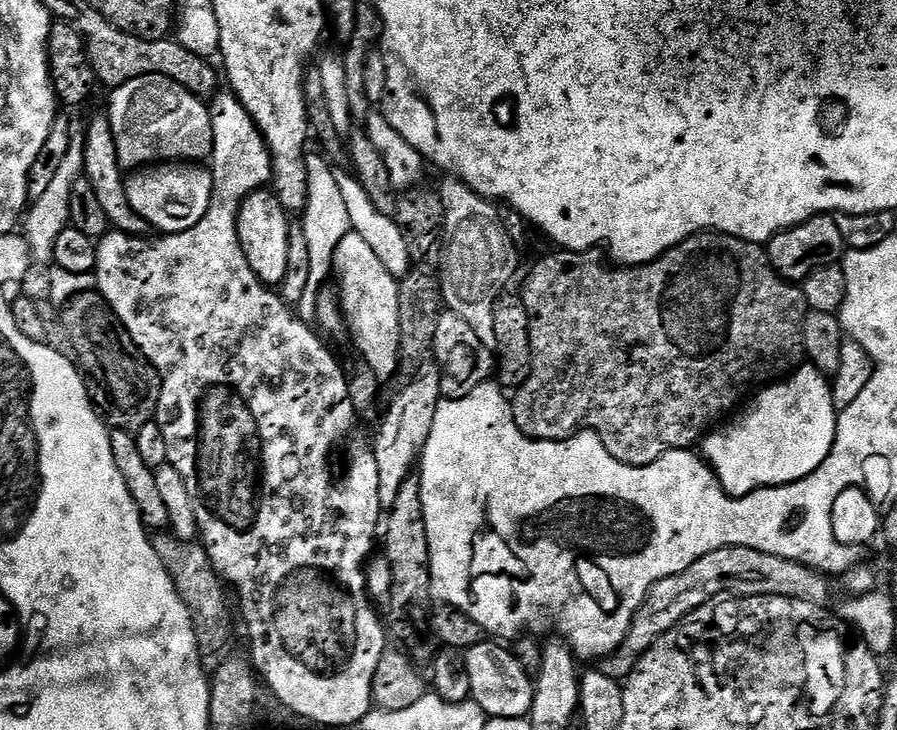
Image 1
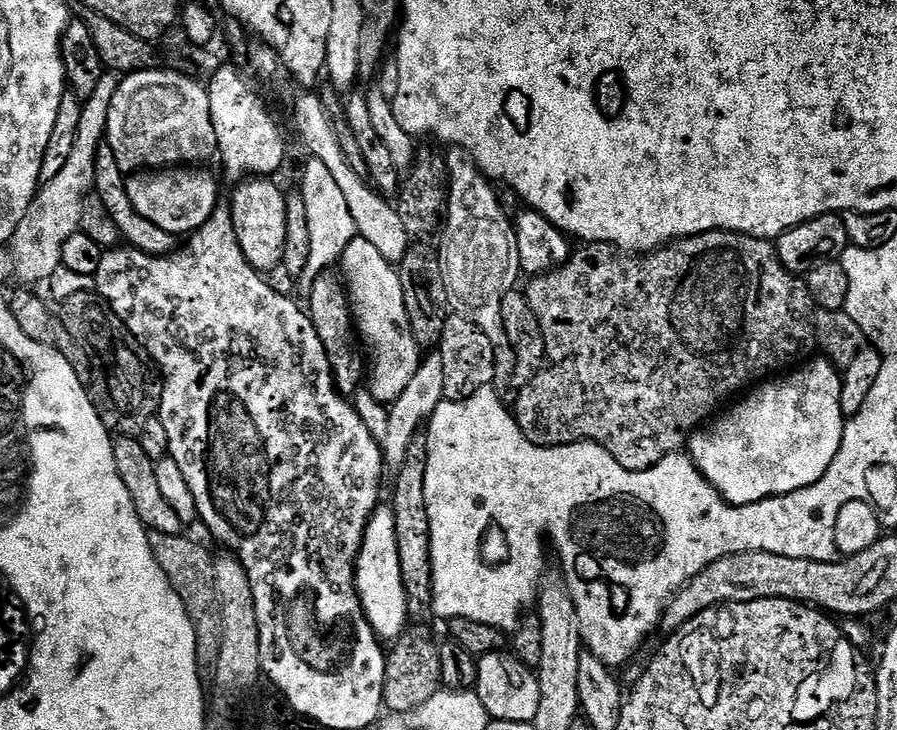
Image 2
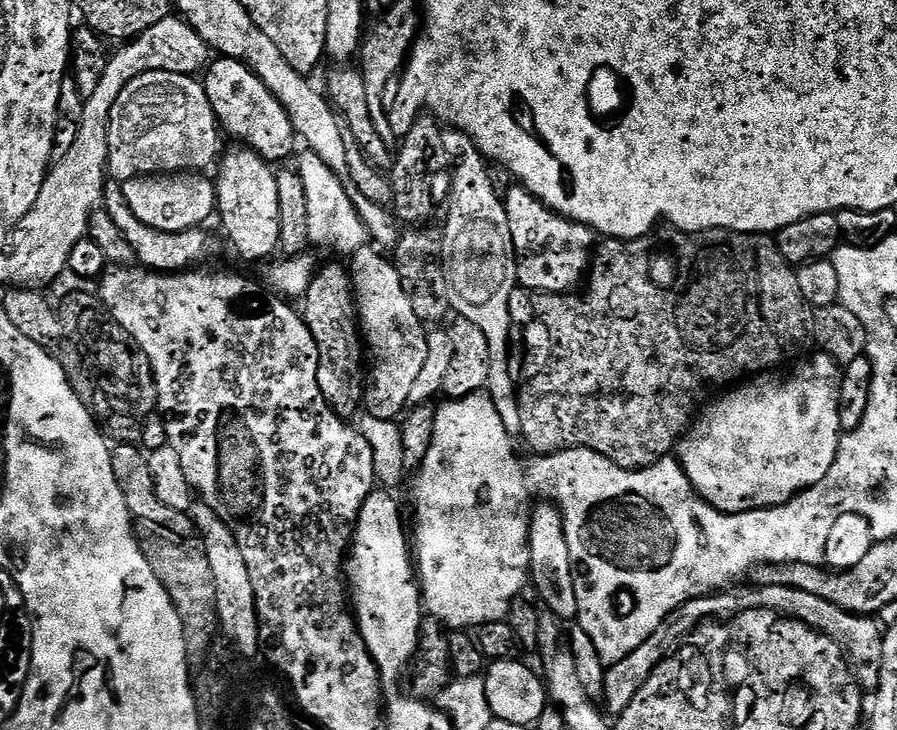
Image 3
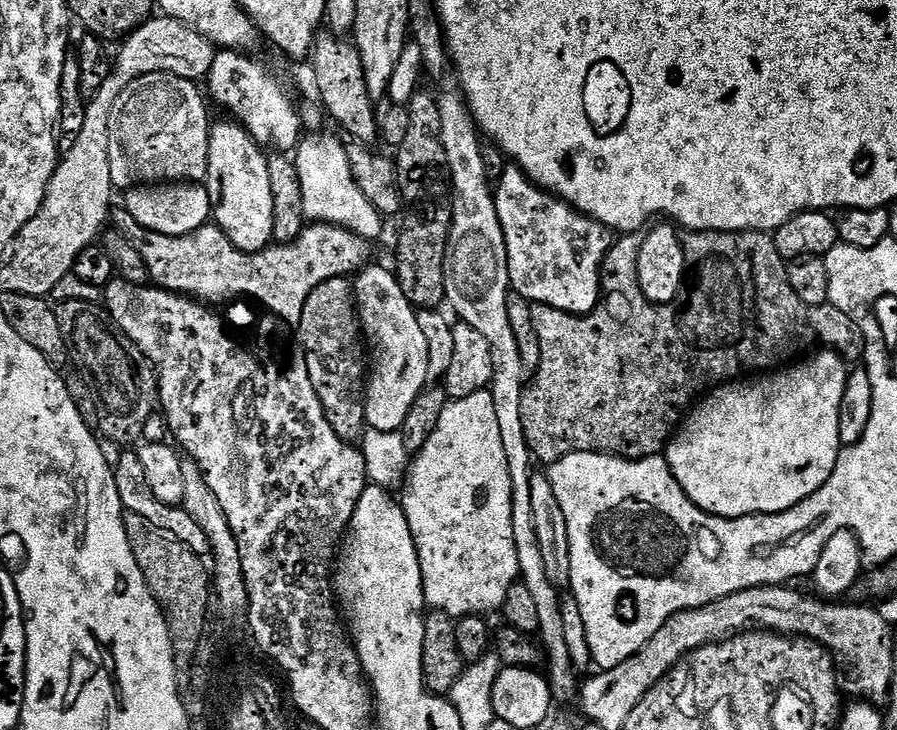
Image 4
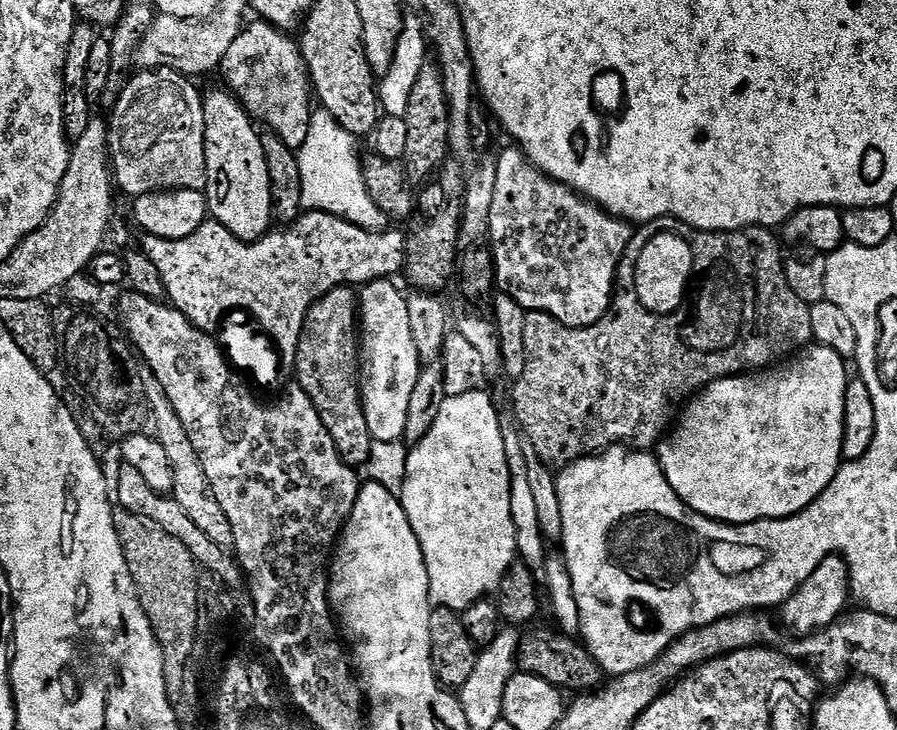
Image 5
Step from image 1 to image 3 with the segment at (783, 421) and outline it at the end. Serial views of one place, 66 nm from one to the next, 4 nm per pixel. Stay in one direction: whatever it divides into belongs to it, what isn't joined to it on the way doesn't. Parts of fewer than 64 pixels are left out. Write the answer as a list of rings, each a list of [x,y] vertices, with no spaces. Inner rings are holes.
[[[815,355],[809,360],[801,359],[789,376],[757,374],[745,379],[739,386],[717,395],[695,417],[690,430],[681,436],[674,449],[675,455],[689,482],[707,504],[719,512],[727,513],[773,508],[826,478],[842,435],[838,418],[842,368],[829,356]]]

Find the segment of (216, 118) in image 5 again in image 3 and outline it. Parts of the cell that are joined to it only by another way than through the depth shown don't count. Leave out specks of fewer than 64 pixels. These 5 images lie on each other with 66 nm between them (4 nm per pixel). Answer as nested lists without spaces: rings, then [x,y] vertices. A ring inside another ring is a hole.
[[[239,150],[225,155],[219,161],[220,177],[215,177],[218,220],[224,223],[224,232],[236,252],[244,260],[264,260],[276,256],[279,246],[278,184],[269,161],[256,152]]]

